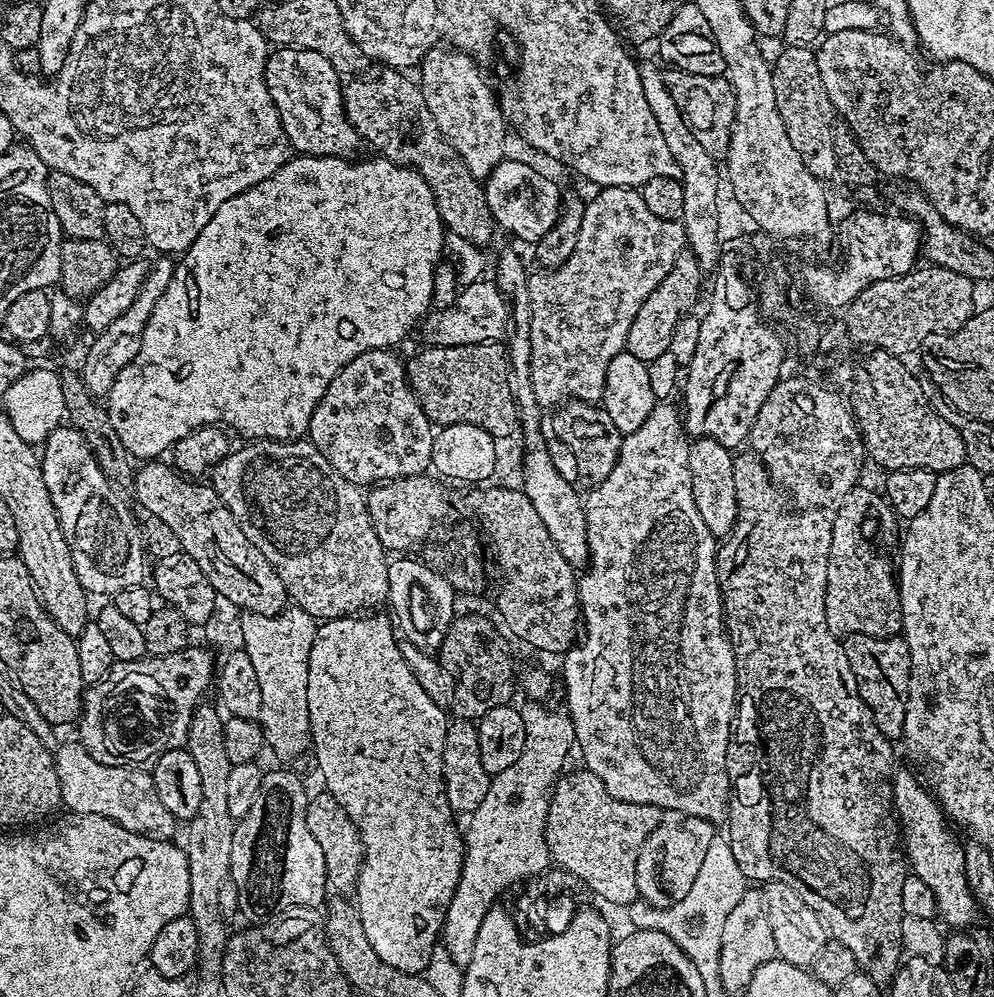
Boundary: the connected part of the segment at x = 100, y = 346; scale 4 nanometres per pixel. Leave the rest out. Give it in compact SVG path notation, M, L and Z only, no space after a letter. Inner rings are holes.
M156 258L148 266L148 273L142 282L142 288L138 290L138 296L134 302L130 302L130 310L125 310L119 318L114 318L106 330L95 333L92 345L88 348L88 353L84 356L84 368L82 375L84 378L86 390L95 398L107 397L108 391L114 386L114 378L122 374L122 370L134 358L134 354L140 345L140 335L146 326L148 316L154 310L158 298L170 286L170 278L174 267L173 261L168 258ZM169 260L169 261L168 261Z

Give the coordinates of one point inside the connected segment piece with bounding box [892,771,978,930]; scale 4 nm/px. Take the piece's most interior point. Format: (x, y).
(932, 852)

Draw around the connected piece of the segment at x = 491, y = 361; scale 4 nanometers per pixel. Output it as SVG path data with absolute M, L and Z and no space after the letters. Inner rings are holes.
M499 343L471 344L470 346L424 346L424 349L406 364L408 385L416 395L422 410L433 425L469 424L486 430L494 438L517 435L518 413L516 402L508 385L508 358L505 349Z

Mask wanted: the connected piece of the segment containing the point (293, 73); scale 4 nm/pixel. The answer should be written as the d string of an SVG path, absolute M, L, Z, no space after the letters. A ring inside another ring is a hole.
M277 47L264 63L266 90L276 107L282 130L297 153L306 156L357 155L358 137L344 113L342 76L314 50Z

